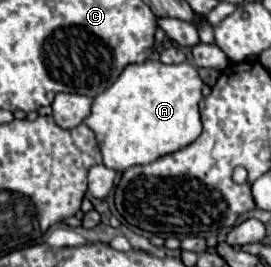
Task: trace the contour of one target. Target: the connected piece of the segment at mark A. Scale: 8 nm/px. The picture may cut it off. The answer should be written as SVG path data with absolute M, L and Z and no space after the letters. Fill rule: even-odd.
M148 60L144 64L126 66L120 78L94 98L92 112L84 120L84 124L90 126L92 132L96 134L100 152L104 156L104 166L116 172L124 172L130 166L150 164L160 156L172 154L192 144L202 132L202 122L198 112L198 104L202 100L202 86L204 82L200 80L198 70L190 62L168 66L168 64L162 64L160 60Z

